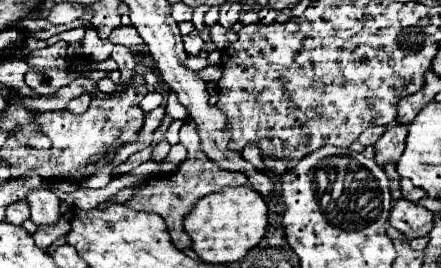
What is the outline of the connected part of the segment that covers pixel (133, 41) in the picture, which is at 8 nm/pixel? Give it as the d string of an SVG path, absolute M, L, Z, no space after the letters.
M117 26L117 28L111 32L109 42L111 42L111 44L127 46L127 48L133 50L133 54L139 54L139 52L141 52L141 54L147 56L147 52L143 52L143 50L145 50L145 42L139 38L139 34L133 30L133 26Z

